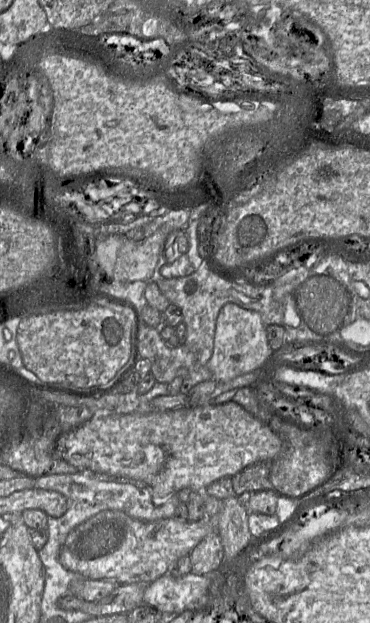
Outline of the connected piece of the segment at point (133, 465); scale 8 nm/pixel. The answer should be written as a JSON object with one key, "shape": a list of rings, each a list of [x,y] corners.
{"shape":[[[233,401],[147,414],[94,411],[89,421],[57,439],[57,452],[63,460],[78,470],[91,470],[101,475],[143,482],[151,487],[155,505],[162,505],[182,489],[206,490],[211,483],[223,477],[233,477],[250,465],[271,462],[278,456],[281,447],[281,439],[268,425]]]}

